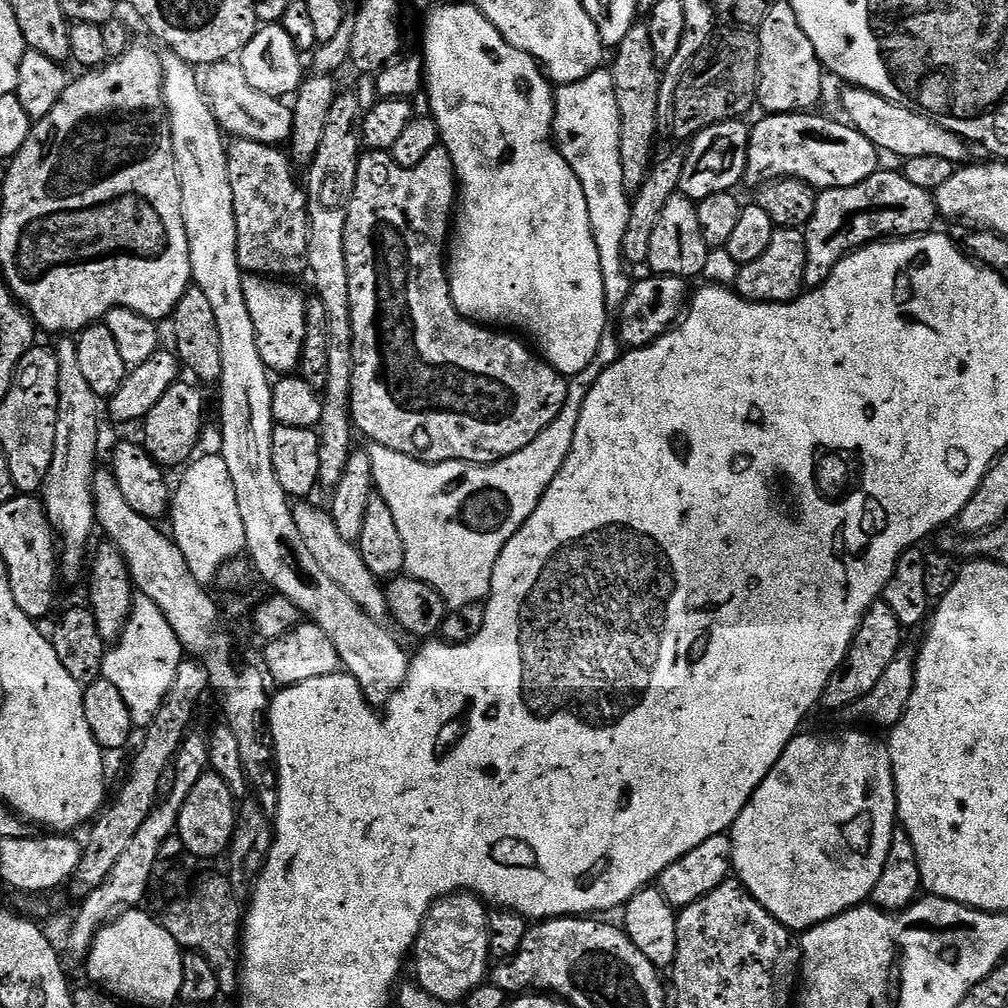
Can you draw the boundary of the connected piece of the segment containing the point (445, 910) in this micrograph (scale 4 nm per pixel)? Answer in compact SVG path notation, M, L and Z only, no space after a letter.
M453 894L436 901L424 918L424 925L416 939L416 947L410 956L416 959L415 983L426 994L442 1002L454 1002L459 1005L467 1001L471 992L490 976L490 953L492 947L488 941L489 909L483 899L472 894Z

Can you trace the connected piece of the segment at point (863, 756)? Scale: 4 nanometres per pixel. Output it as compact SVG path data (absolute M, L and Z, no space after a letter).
M844 732L841 736L804 736L798 734L786 746L782 758L766 774L766 778L754 790L754 794L746 802L742 814L732 824L732 867L741 884L752 897L780 924L793 930L807 930L826 922L830 918L840 916L851 908L863 905L878 886L878 877L882 875L882 866L886 866L886 854L890 854L890 838L892 831L898 826L896 810L896 783L892 777L892 755L883 739L875 740L864 732Z

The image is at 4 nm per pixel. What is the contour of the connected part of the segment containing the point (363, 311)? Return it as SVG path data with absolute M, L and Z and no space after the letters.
M438 146L434 150L430 150L430 154L426 154L426 158L422 158L422 162L413 168L403 168L392 161L391 155L386 152L365 151L359 157L357 166L357 184L354 186L353 200L350 202L349 217L346 219L345 226L345 256L346 266L349 268L349 286L350 286L350 318L352 319L353 328L353 380L352 380L352 408L351 421L355 431L365 436L365 441L373 444L381 444L395 452L406 454L415 460L421 460L427 464L441 464L442 462L450 462L451 460L460 460L464 464L497 464L498 461L504 460L508 456L513 456L521 452L526 446L530 446L530 442L534 442L534 438L538 438L538 434L549 431L552 425L561 419L560 411L564 408L564 403L568 400L568 384L569 381L561 376L559 372L553 370L527 343L524 344L520 340L515 340L512 336L503 336L500 330L493 330L488 326L481 326L479 323L465 320L460 312L454 306L452 295L450 294L450 286L448 285L448 273L446 271L446 245L450 240L450 225L454 220L454 205L458 200L458 181L456 179L456 171L452 165L452 159L447 150L443 146Z

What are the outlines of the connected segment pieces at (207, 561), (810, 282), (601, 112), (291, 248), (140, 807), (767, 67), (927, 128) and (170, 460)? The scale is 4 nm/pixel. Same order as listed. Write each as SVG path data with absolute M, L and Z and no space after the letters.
M197 455L183 469L184 477L180 485L175 485L174 495L170 500L170 535L175 540L178 550L182 550L182 558L186 558L186 566L190 568L190 574L203 586L210 585L220 574L220 568L226 562L237 559L246 548L246 526L242 526L242 513L238 511L238 497L234 494L234 482L230 482L230 470L226 470L226 462L223 456Z
M878 170L866 182L849 188L825 188L816 197L816 209L814 218L803 229L804 241L806 242L806 274L805 285L815 290L832 277L832 271L842 262L850 252L858 248L864 248L868 244L883 242L889 238L911 238L922 236L925 232L931 232L937 227L938 209L933 193L913 186L906 182L903 171L884 172Z
M601 70L592 76L587 76L580 83L565 84L555 93L555 97L556 118L552 121L554 144L582 182L582 190L586 194L590 226L594 234L594 242L598 246L598 262L602 266L604 298L609 305L620 306L632 293L634 283L633 277L628 277L629 269L626 267L623 254L623 239L627 234L632 205L630 193L623 186L622 155L619 154L620 116L611 71Z
M233 139L228 144L230 186L234 190L234 218L238 226L238 262L245 273L254 276L292 278L288 276L305 275L308 267L307 194L301 181L296 181L297 169L285 152L253 140Z
M192 658L185 659L176 672L172 689L166 694L162 706L158 706L158 714L154 714L154 722L150 722L143 733L144 741L141 742L140 749L128 768L128 777L125 778L124 785L117 790L113 800L111 797L105 803L94 823L87 829L88 841L83 841L80 865L74 875L74 883L76 882L81 897L88 896L95 888L100 888L102 882L106 882L110 870L114 870L115 864L118 863L118 857L126 850L126 845L133 840L134 834L138 834L142 822L150 818L150 810L156 808L160 798L158 781L161 779L162 770L172 766L172 761L176 759L184 737L189 735L191 728L188 727L192 724L196 703L207 688L208 672L203 663Z
M777 2L766 14L766 22L758 30L760 38L760 85L756 91L759 107L777 116L808 114L824 92L826 69L814 50L814 42L806 38L806 30L798 22L791 2Z
M848 86L840 96L840 104L844 107L847 123L863 134L881 153L889 152L892 156L900 156L904 160L910 158L946 158L951 164L963 165L969 159L968 148L964 137L955 136L941 124L933 122L929 117L912 112L909 108L898 106L878 94L865 88Z
M178 382L162 394L154 410L142 421L144 437L142 443L149 456L165 470L183 469L197 455L200 435L204 432L204 396L195 383Z

